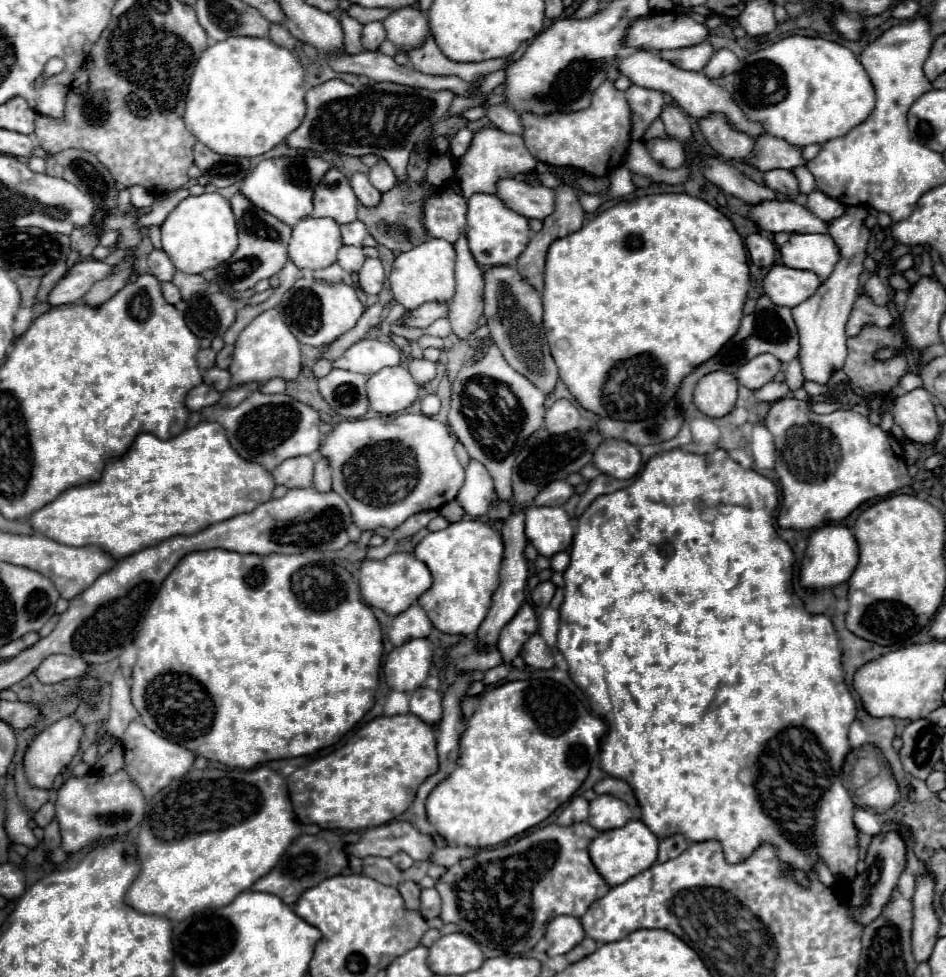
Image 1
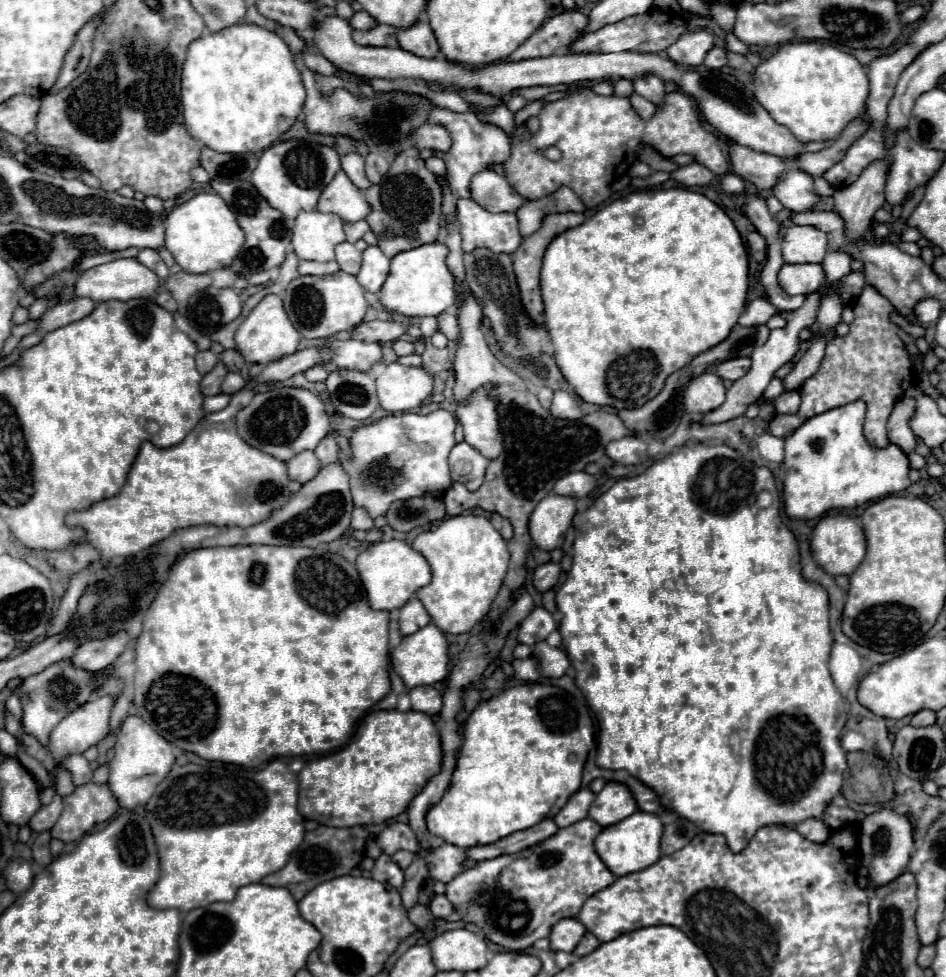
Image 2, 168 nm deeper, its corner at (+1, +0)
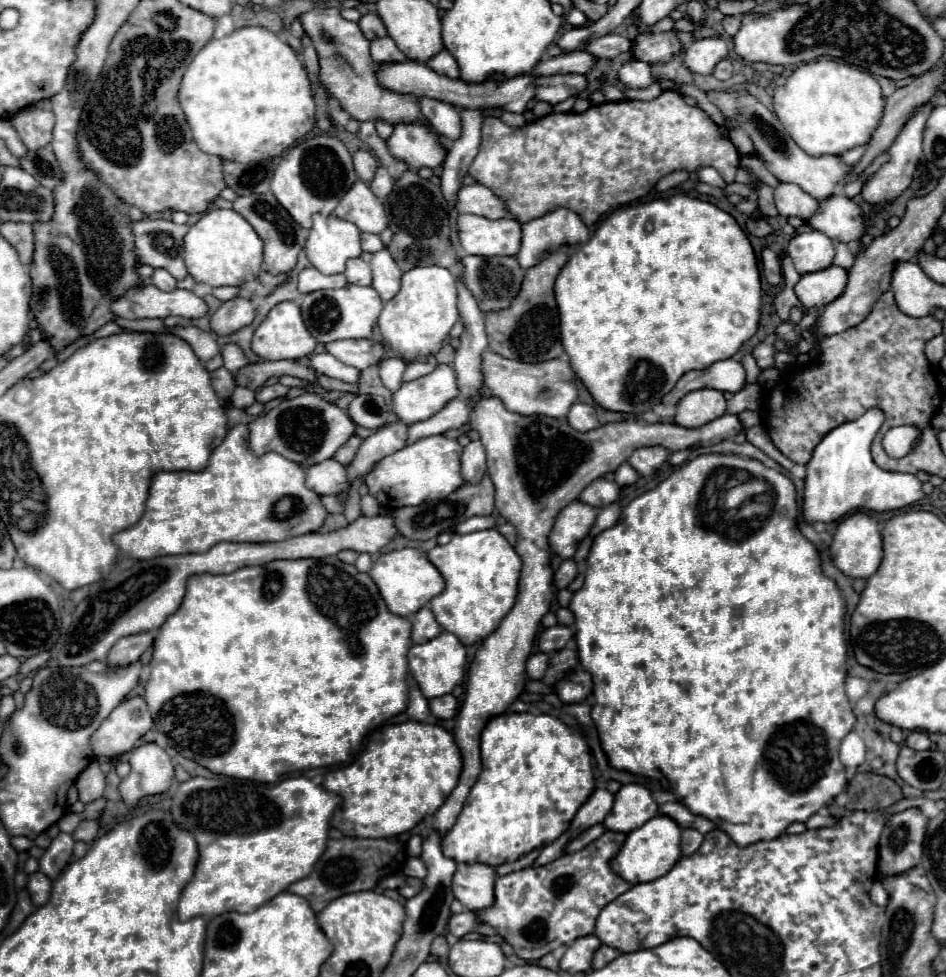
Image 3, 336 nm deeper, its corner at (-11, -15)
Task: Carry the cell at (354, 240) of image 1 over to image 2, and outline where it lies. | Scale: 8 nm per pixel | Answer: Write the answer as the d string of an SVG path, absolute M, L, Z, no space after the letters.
M358 220L358 222L354 222L354 224L344 224L344 232L346 232L346 240L348 242L356 242L356 240L360 240L366 232L368 232L370 228L368 228L368 222L366 220Z

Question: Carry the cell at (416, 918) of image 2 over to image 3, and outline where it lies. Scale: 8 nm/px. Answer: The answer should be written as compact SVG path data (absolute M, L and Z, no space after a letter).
M436 937L432 943L432 955L436 955L440 961L448 961L448 943L444 937Z

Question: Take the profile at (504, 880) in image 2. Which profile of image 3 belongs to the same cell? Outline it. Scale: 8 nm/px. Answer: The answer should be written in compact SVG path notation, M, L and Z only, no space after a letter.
M606 831L582 851L564 853L560 859L538 869L530 867L498 877L496 905L482 911L480 917L484 923L496 927L516 951L540 949L556 939L562 943L572 943L578 937L594 933L594 923L600 909L632 887L610 865L612 857L616 857L624 845L624 839L626 835Z

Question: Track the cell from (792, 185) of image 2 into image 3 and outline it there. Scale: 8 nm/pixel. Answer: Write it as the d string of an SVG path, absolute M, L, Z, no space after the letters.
M836 193L820 201L820 211L810 217L808 225L812 229L822 231L830 239L842 243L854 243L866 235L860 205L850 197L846 197L844 193Z

